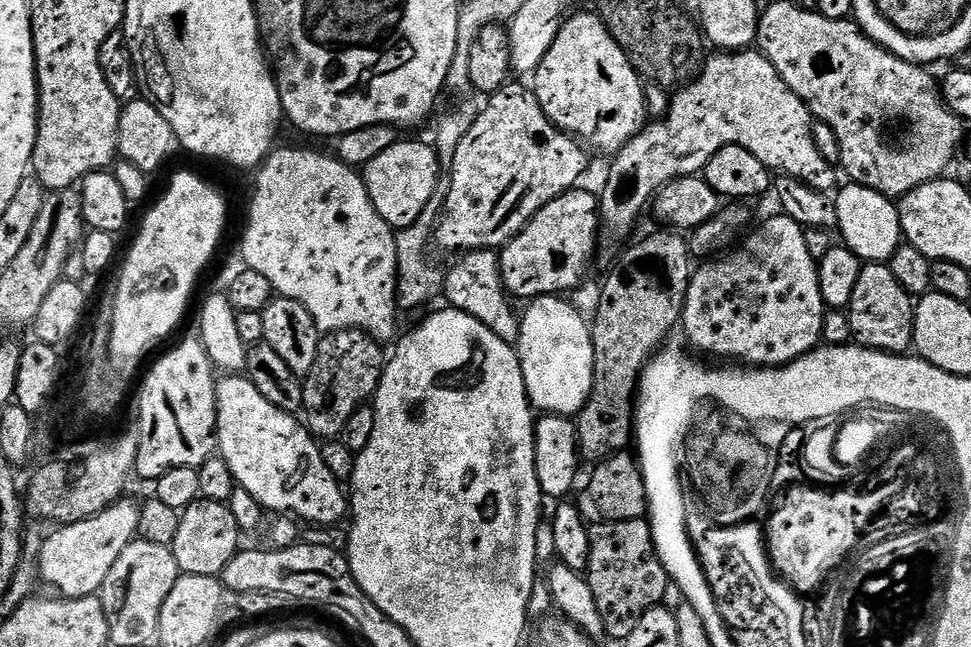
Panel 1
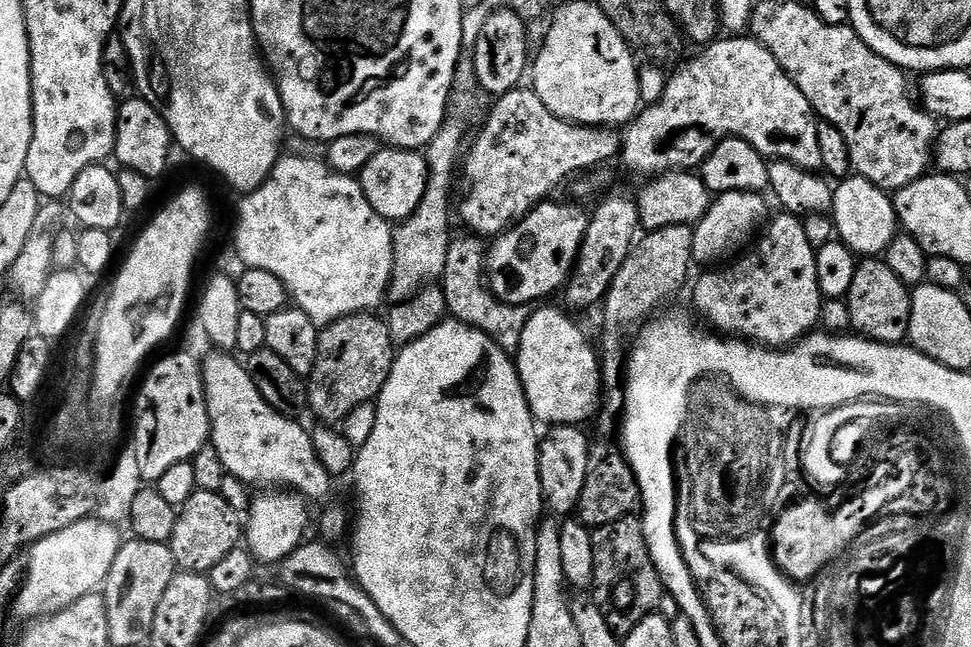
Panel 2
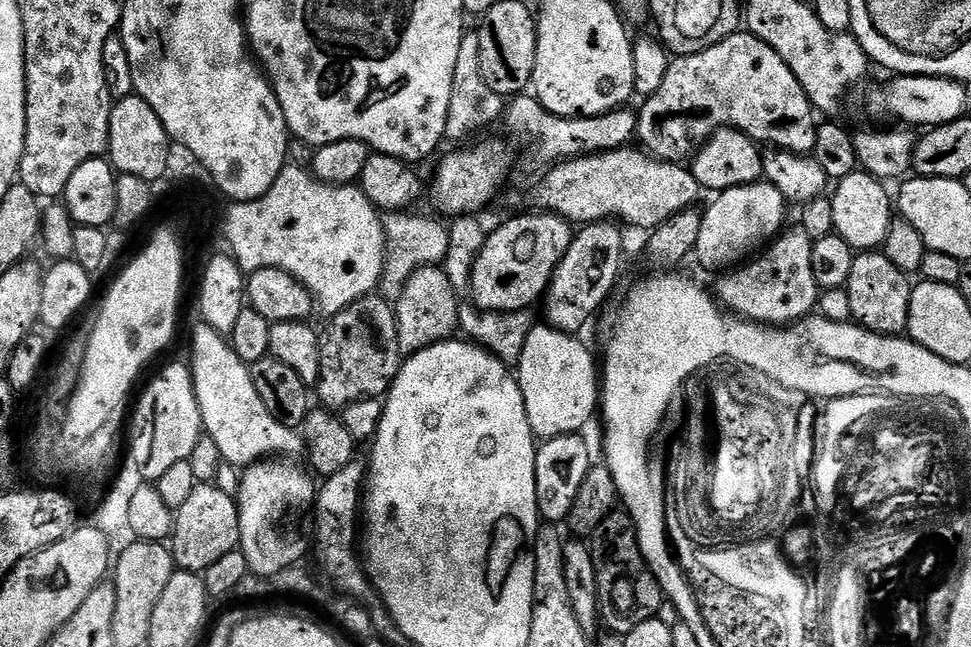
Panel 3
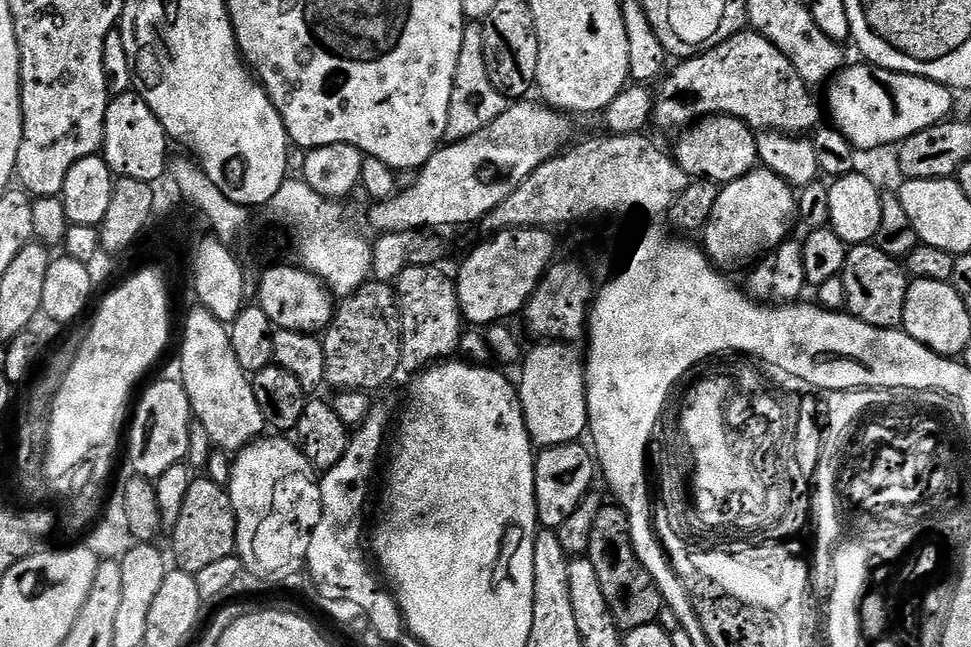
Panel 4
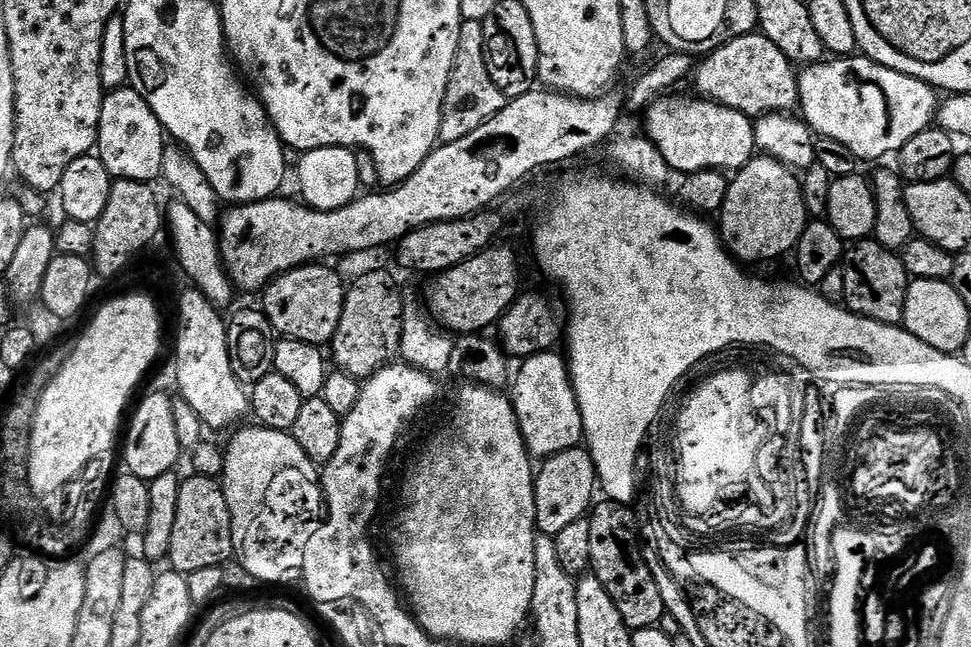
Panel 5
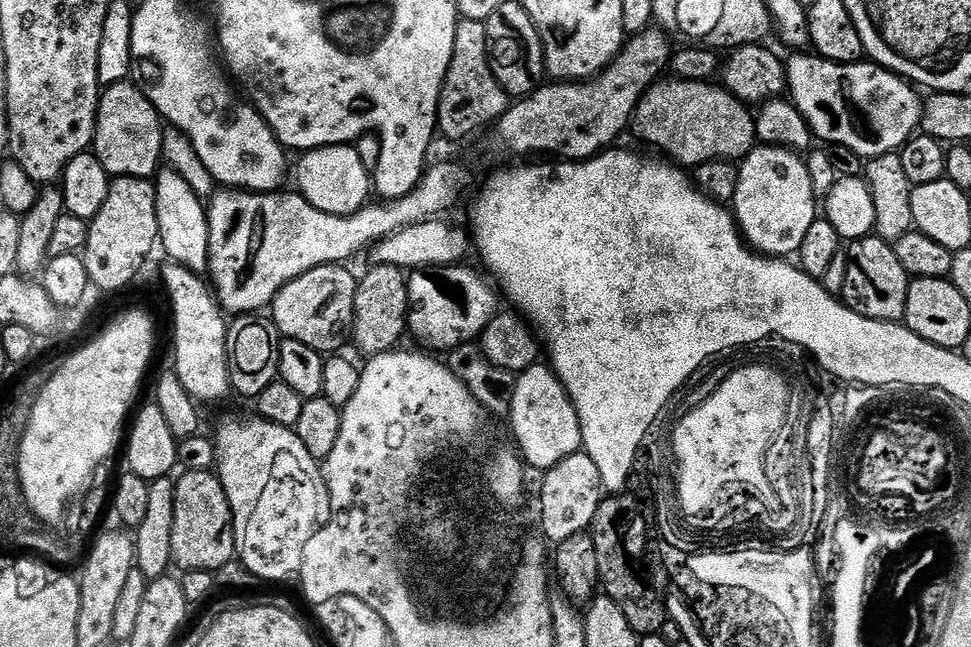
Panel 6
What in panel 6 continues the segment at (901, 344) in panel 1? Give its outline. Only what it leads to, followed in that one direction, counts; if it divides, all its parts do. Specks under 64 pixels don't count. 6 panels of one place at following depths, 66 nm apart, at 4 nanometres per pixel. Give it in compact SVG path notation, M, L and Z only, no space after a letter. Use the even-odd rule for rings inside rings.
M873 234L851 241L847 245L846 255L846 282L839 293L842 303L871 320L903 321L910 277L906 270L902 270L902 262L898 262L895 247Z

